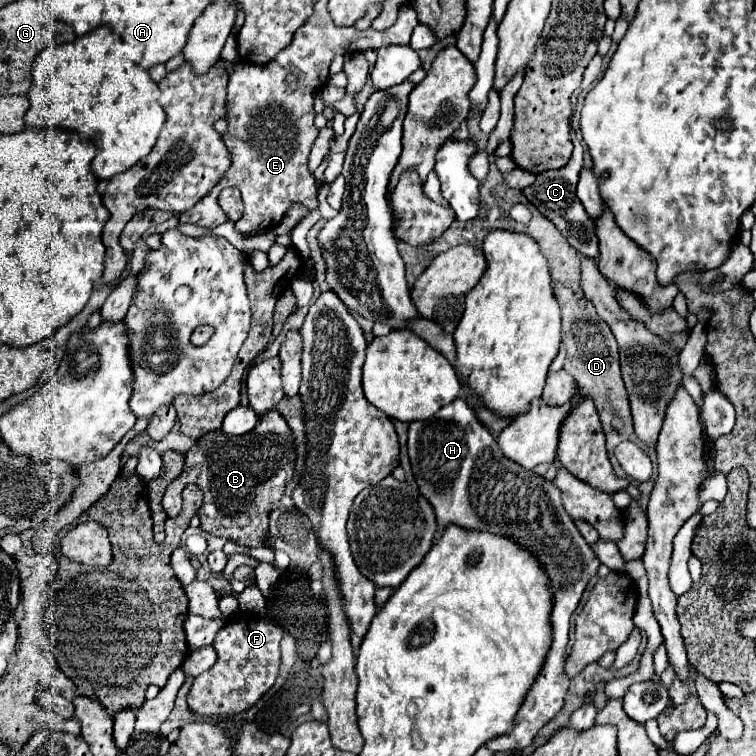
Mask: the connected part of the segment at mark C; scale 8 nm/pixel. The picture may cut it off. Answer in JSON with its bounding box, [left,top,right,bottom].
[522,141,598,259]

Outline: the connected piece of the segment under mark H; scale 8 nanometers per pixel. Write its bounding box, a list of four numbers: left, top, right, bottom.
[408,399,600,749]

